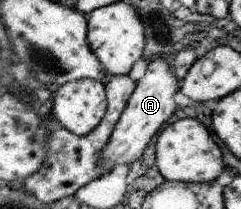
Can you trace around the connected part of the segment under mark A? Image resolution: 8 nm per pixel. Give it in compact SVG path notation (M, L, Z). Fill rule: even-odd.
M154 57L148 60L145 75L136 83L134 92L130 95L128 106L117 122L116 130L103 151L101 163L108 172L117 164L129 165L134 162L146 148L151 138L156 138L159 130L166 125L168 118L177 109L174 94L180 88L180 82L173 73L171 61L164 57Z

